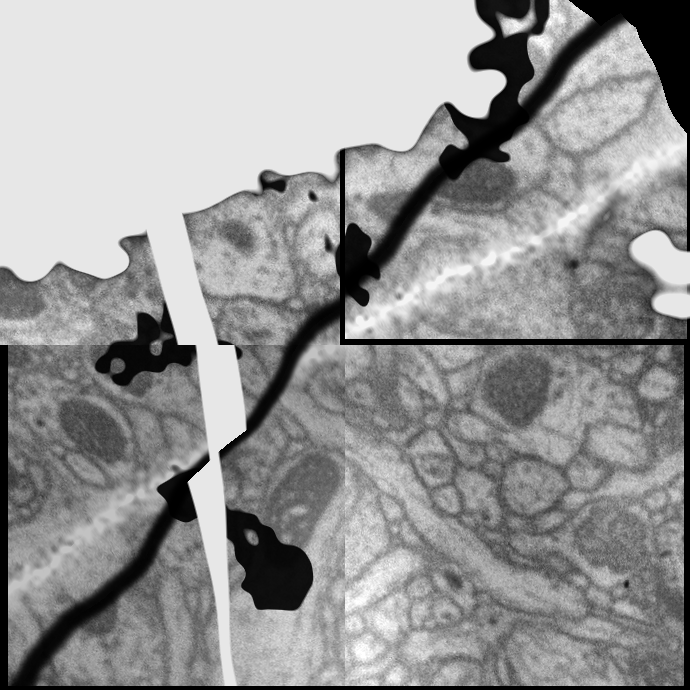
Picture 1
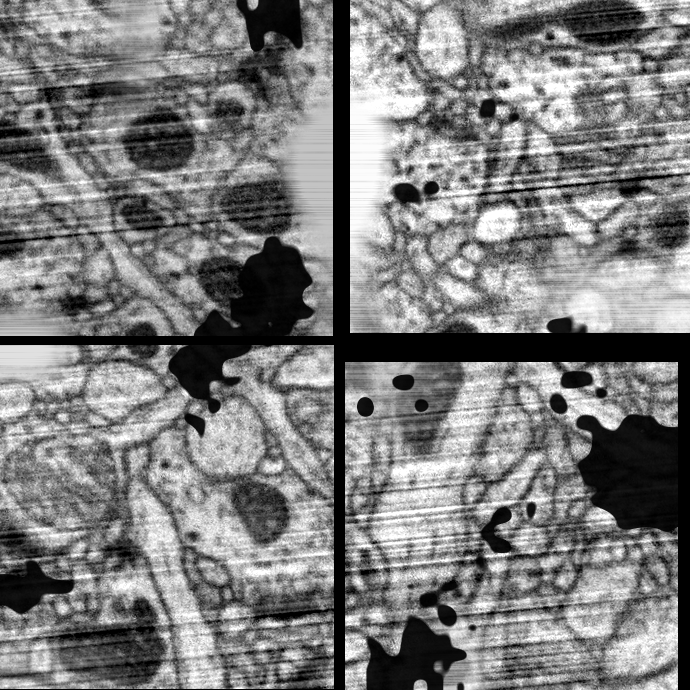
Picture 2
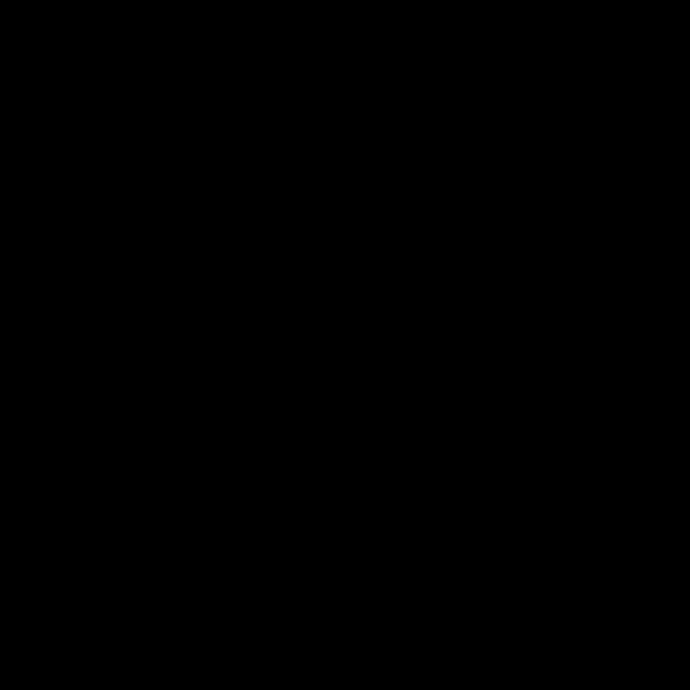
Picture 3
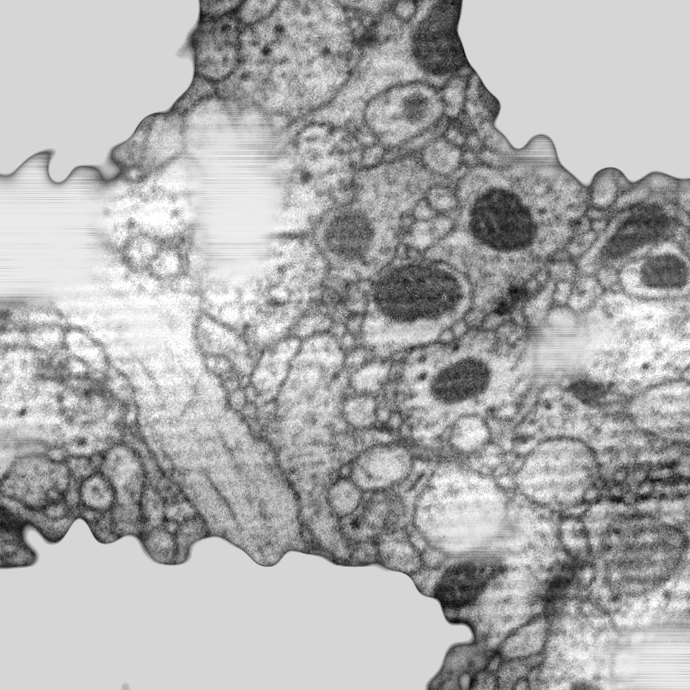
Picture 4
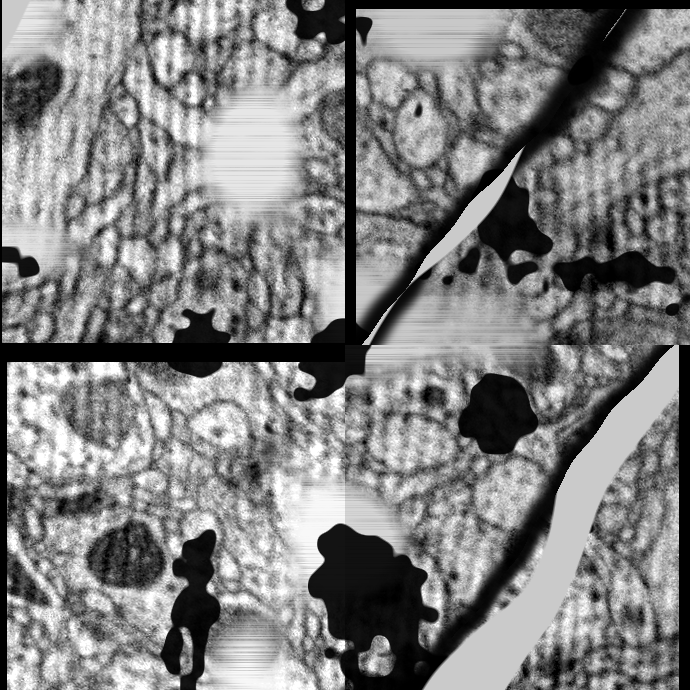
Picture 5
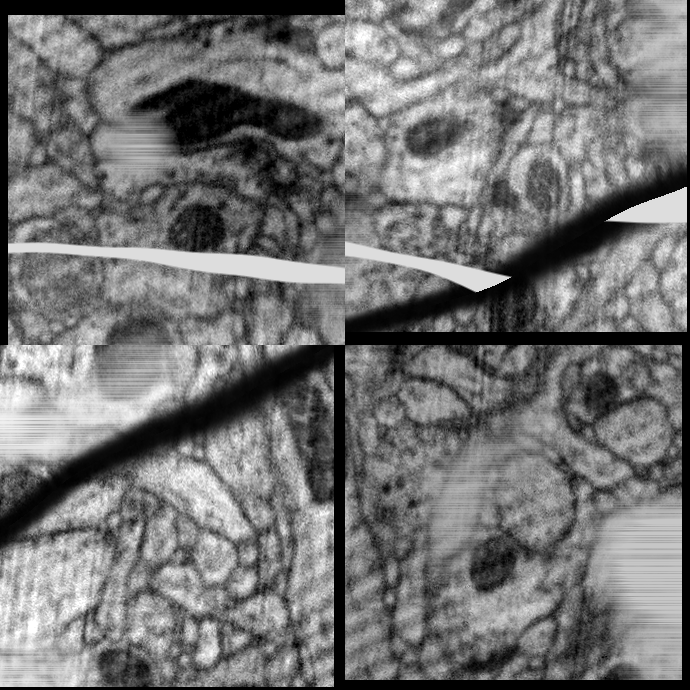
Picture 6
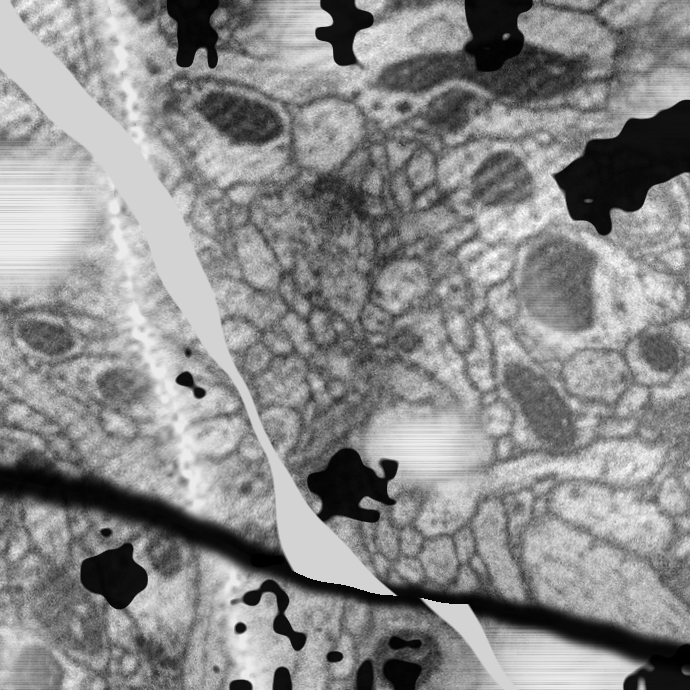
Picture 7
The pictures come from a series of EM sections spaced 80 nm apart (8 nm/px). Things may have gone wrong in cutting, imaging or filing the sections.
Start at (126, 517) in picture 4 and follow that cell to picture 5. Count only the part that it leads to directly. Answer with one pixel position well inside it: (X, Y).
(170, 56)

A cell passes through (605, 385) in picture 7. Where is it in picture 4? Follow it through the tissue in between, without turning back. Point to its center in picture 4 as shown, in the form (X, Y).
(36, 480)

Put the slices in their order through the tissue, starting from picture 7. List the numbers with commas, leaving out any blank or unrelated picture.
7, 6, 1, 2, 5, 4

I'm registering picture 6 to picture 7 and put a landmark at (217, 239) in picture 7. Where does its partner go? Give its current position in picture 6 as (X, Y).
(478, 259)

